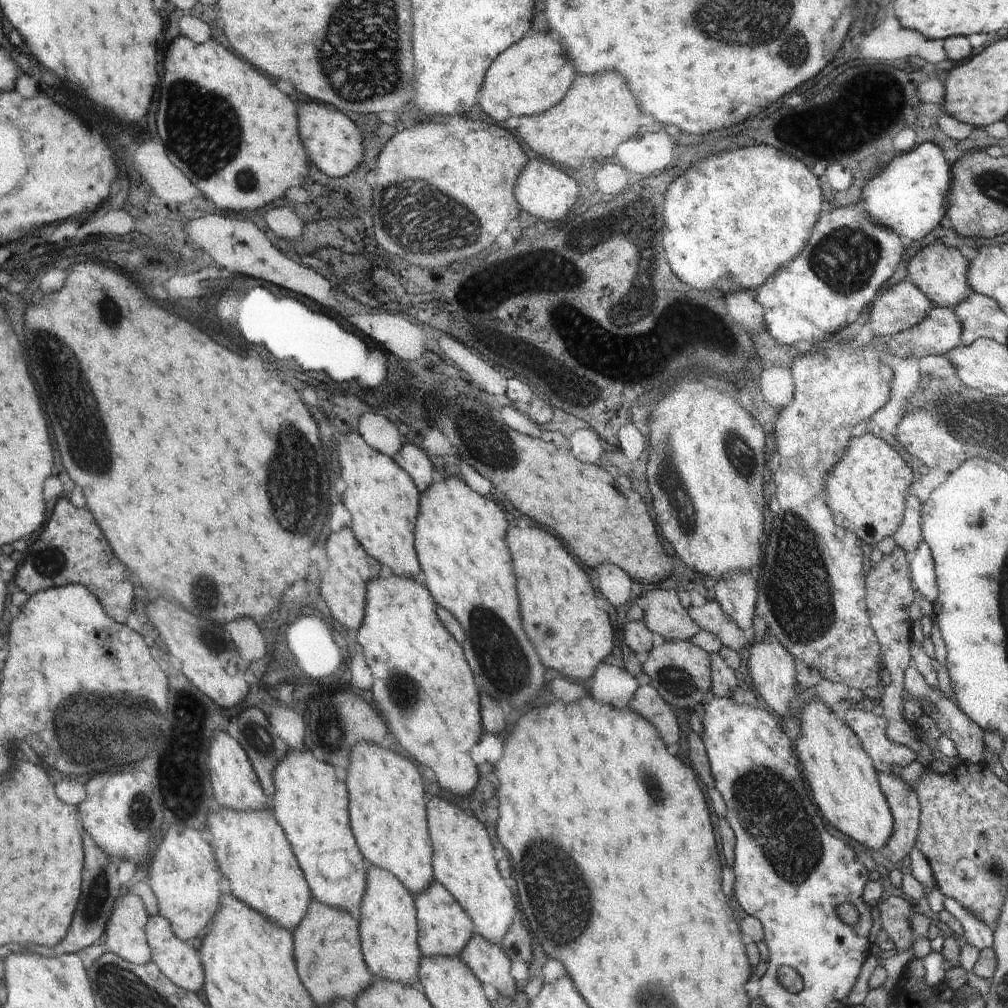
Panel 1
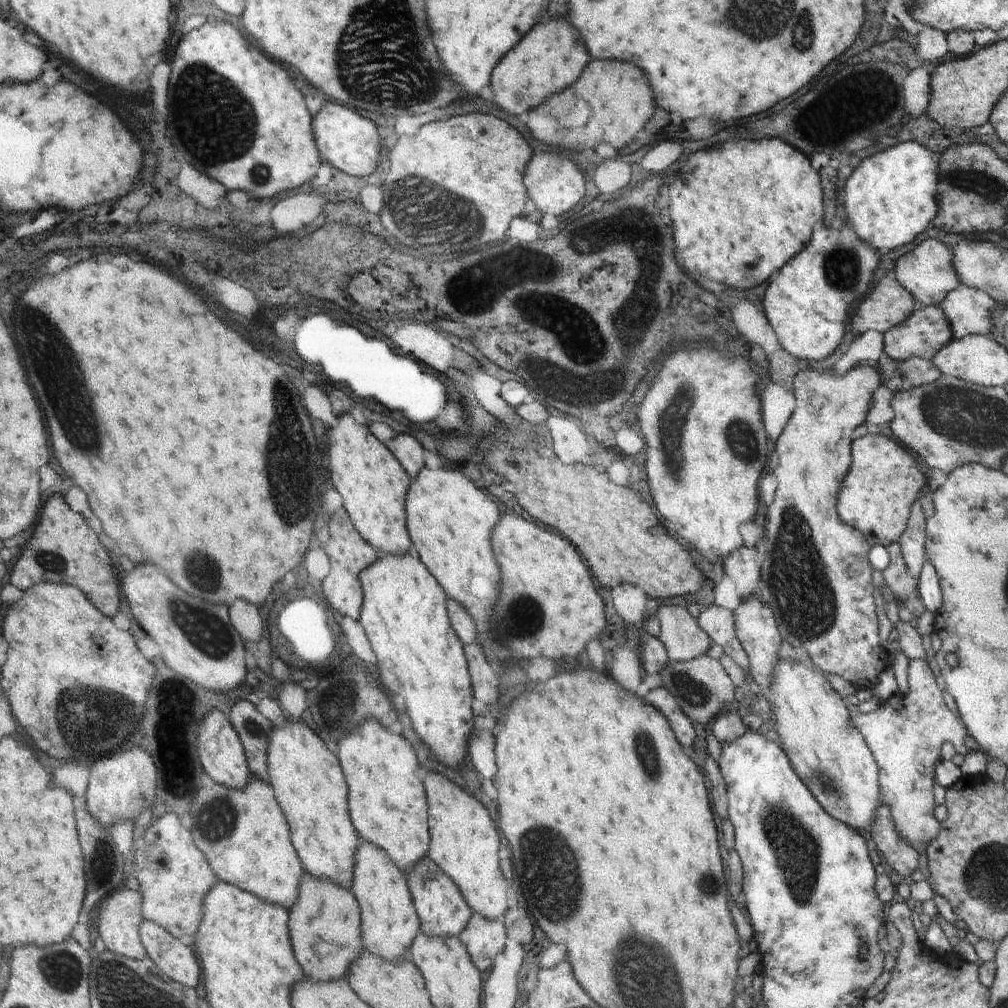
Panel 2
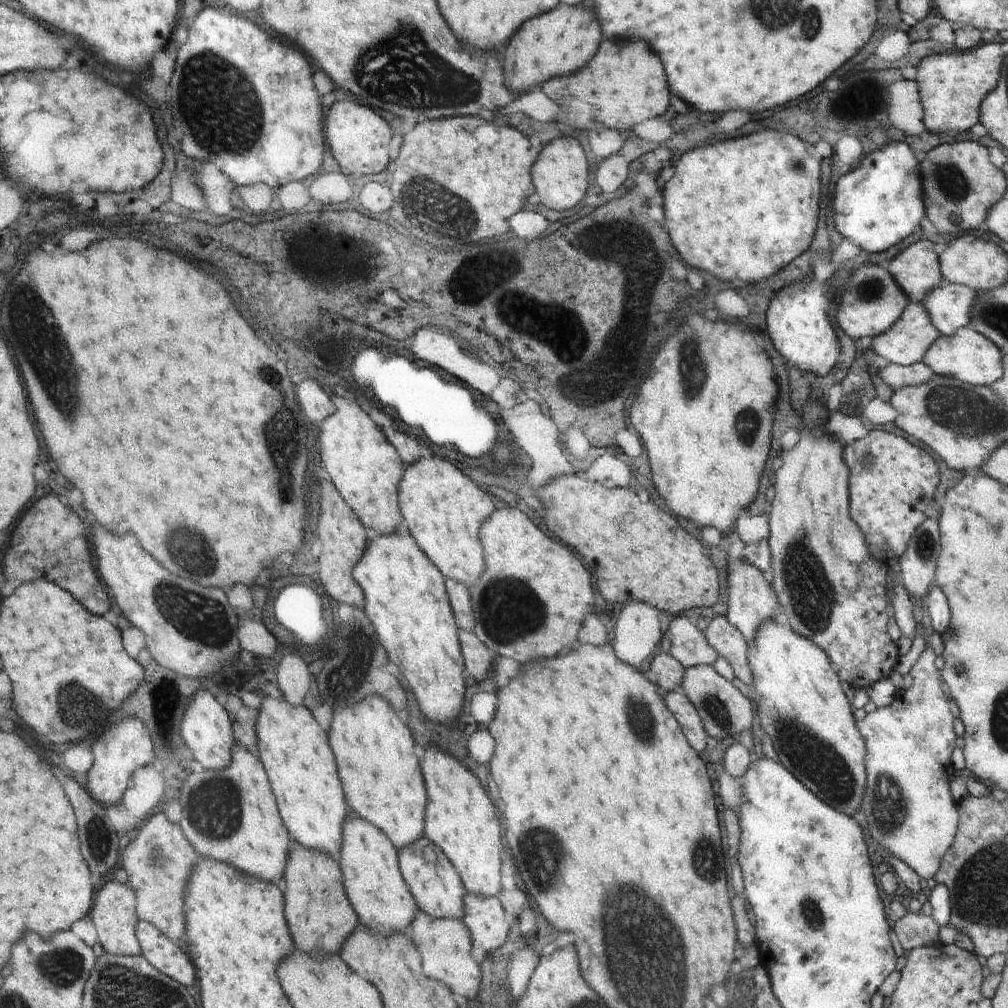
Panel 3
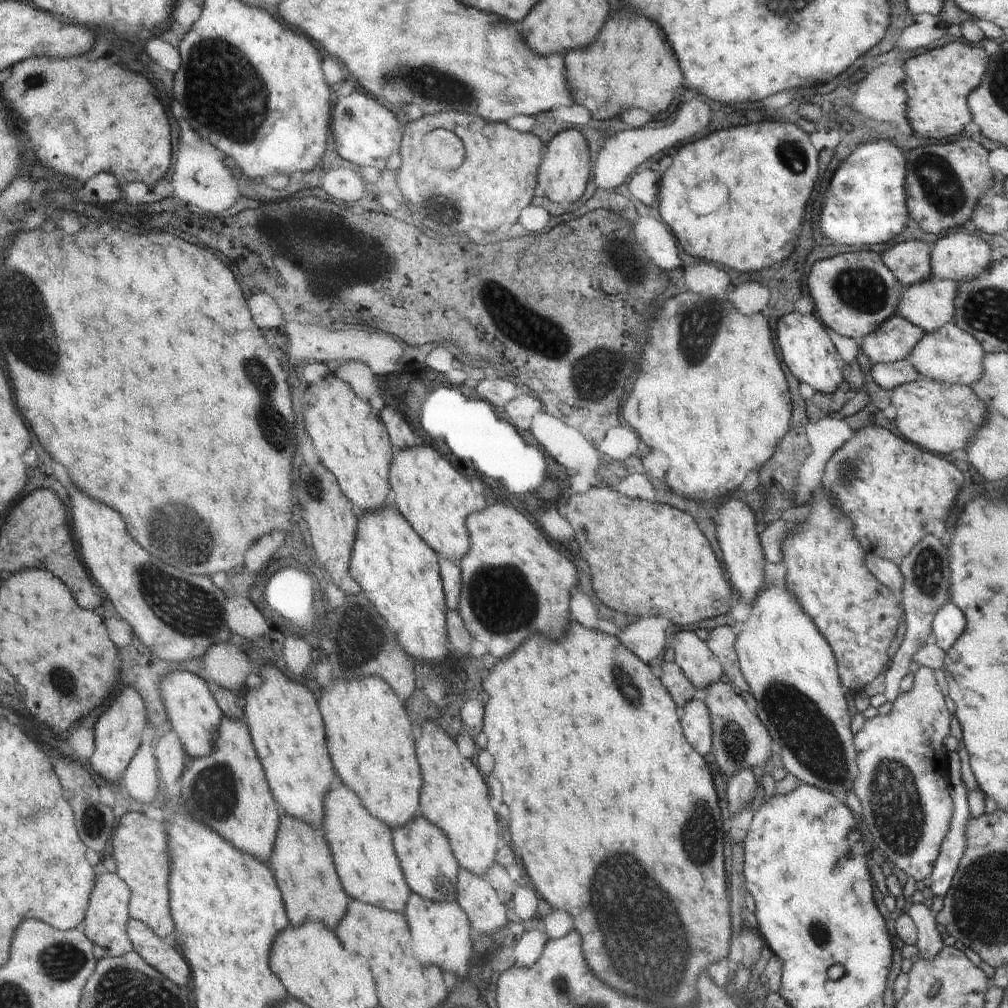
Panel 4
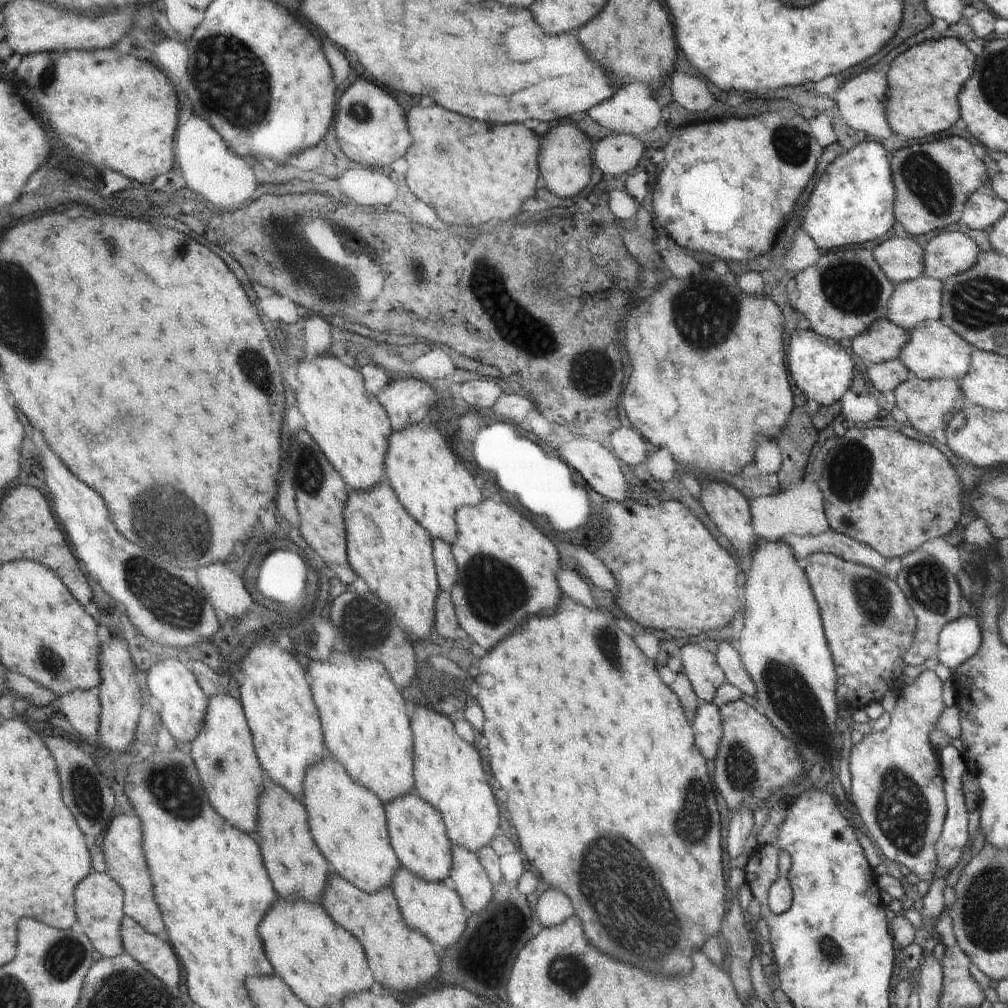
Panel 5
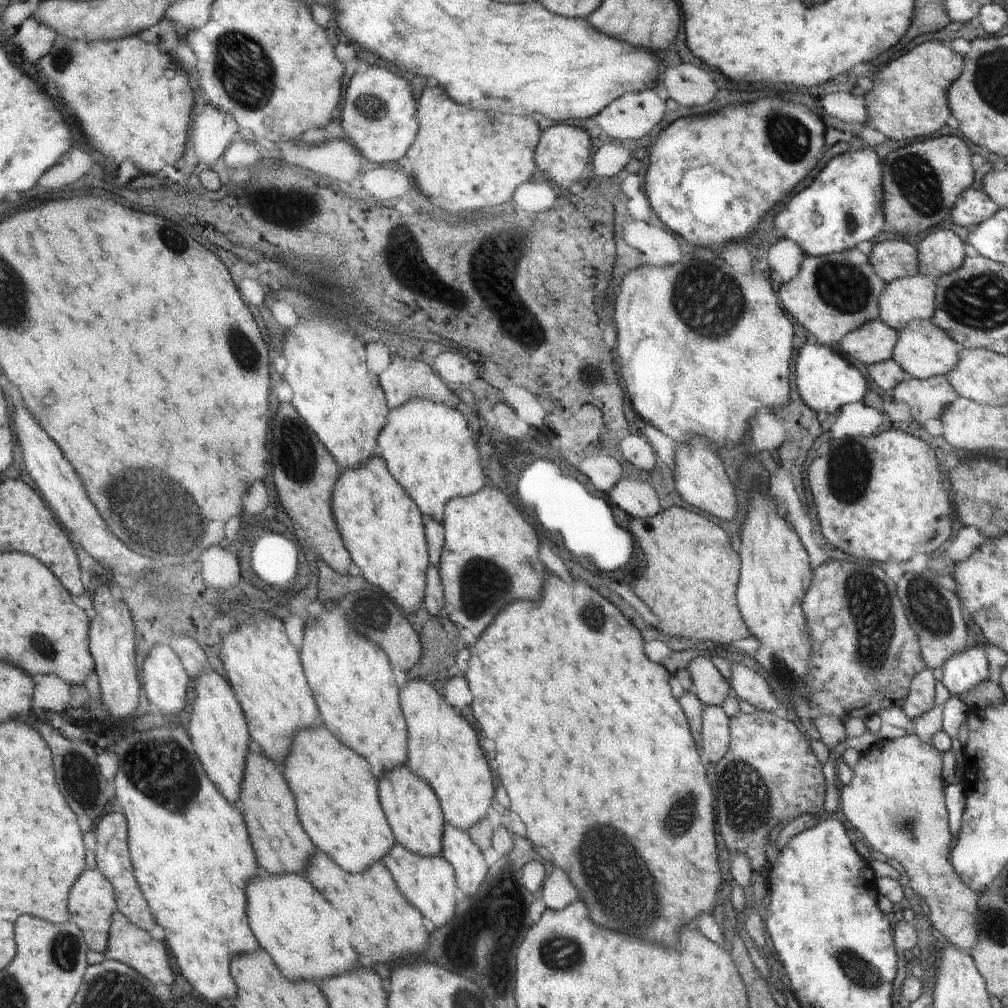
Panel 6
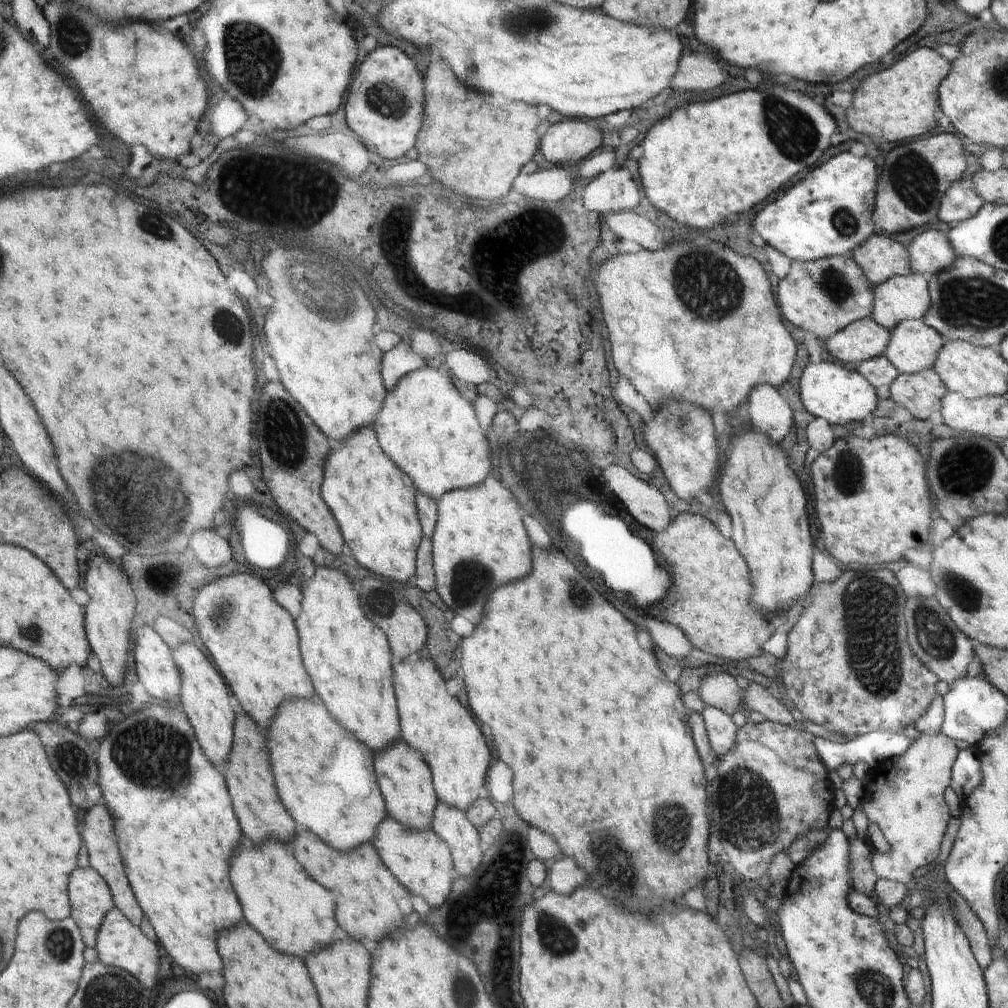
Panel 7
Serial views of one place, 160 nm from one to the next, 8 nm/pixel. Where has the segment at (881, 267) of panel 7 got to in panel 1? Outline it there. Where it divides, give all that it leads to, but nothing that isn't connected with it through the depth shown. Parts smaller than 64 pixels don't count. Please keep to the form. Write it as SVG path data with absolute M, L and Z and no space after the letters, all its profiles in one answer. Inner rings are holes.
M934 241L907 260L904 281L910 281L917 286L932 306L953 308L972 292L969 288L968 266L969 261L956 247L950 247L942 241Z

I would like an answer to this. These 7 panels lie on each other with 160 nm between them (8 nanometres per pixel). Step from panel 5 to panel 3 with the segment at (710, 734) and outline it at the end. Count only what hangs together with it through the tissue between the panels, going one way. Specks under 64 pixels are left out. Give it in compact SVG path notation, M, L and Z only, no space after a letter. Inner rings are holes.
M681 690L668 693L665 699L667 706L673 711L693 749L699 753L704 752L706 742L708 742L708 734L703 727L696 707Z

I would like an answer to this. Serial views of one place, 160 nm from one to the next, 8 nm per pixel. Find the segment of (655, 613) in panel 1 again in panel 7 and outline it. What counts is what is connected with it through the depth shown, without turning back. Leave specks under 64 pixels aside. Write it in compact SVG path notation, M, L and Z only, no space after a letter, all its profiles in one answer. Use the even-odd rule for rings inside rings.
M720 674L719 676L709 676L702 680L698 694L706 705L717 708L732 716L736 711L743 710L743 691L738 687L736 679L729 674Z

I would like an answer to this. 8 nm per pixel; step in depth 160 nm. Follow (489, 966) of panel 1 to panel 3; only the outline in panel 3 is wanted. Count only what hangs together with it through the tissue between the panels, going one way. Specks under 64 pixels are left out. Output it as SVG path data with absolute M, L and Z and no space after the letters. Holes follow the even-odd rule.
M465 892L461 921L473 932L474 944L482 947L486 954L494 953L504 944L510 927L505 916L504 907L496 895Z

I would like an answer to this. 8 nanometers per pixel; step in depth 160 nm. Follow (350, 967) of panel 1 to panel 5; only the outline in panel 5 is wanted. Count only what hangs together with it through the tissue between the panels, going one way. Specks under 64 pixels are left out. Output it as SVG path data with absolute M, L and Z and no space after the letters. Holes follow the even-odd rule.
M266 779L265 785L262 787L261 796L258 797L259 811L257 814L257 830L262 842L262 855L268 856L265 859L266 870L270 870L270 878L274 878L274 886L278 886L278 896L280 898L294 898L294 896L302 896L302 898L310 898L316 900L322 896L322 890L326 886L328 880L328 866L324 854L318 854L316 846L312 844L312 834L308 830L308 822L306 822L306 808L304 803L296 800L290 791L287 791L282 785Z

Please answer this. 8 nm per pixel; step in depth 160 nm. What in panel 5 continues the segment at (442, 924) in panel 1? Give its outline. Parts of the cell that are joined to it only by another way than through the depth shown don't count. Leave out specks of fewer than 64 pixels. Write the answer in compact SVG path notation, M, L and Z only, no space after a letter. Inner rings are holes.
M415 789L393 798L384 804L384 807L388 815L389 837L400 858L401 867L410 869L430 881L448 880L449 870L452 868L453 844L441 812L423 799Z

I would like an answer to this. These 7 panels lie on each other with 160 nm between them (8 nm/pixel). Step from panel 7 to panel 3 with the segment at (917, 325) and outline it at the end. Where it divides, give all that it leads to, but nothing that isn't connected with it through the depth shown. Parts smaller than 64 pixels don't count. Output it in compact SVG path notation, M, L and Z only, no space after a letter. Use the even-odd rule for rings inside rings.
M968 326L962 327L950 336L941 335L933 342L932 348L926 352L921 361L937 375L954 377L968 384L989 387L1004 373L1001 359L1003 356L1004 354L989 338Z

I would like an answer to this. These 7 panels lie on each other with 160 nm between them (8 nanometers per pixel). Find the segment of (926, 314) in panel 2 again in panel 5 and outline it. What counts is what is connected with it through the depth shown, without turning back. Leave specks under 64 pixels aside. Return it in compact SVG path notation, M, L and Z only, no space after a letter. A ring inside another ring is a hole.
M881 319L853 338L852 353L868 363L894 360L909 342L909 331L889 319Z

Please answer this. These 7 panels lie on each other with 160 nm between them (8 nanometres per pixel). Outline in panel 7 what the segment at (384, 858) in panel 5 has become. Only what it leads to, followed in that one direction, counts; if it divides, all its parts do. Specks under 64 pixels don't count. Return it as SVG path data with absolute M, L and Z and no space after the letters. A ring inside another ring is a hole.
M318 696L289 698L282 702L265 736L278 796L297 826L308 828L310 832L318 834L318 838L326 838L330 846L338 846L338 850L342 851L352 850L358 844L368 842L376 836L378 828L388 816L388 811L385 797L380 794L380 787L376 784L372 750L366 743L356 740L356 736L349 730L344 730L328 714L324 702Z

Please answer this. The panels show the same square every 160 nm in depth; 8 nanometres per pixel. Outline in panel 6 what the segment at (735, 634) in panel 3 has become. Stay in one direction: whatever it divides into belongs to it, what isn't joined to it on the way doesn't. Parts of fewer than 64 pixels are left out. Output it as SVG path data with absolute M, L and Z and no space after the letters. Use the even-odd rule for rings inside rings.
M733 663L732 676L728 681L734 696L746 700L758 711L779 712L781 704L758 670L748 668L742 663Z

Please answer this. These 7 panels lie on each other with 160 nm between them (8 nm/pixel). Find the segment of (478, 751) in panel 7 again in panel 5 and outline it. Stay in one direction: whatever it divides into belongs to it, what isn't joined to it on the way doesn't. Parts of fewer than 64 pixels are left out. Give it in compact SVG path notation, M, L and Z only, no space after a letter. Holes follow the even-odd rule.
M414 702L413 708L413 731L416 739L414 789L441 812L452 844L476 853L482 846L492 842L500 822L498 806L480 764L480 756L474 746L470 746L454 732L454 726L446 716L426 708L426 705L418 706L417 702Z

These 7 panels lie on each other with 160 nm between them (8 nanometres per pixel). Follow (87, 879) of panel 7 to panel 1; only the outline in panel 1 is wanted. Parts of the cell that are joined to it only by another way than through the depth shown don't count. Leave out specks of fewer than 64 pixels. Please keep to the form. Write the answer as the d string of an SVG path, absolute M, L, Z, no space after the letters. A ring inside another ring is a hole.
M132 892L124 895L107 928L107 949L137 965L152 962L148 933L151 917L145 899Z

